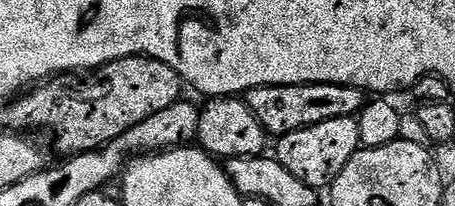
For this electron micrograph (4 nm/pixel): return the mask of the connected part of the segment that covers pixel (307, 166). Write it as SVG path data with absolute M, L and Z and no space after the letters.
M356 116L346 118L330 118L330 122L318 122L314 126L306 126L302 130L294 130L290 134L279 137L275 141L276 152L274 158L294 178L299 178L301 182L306 182L306 186L317 190L327 189L342 174L342 166L354 158L354 154L359 152L362 145L358 138L358 122Z

